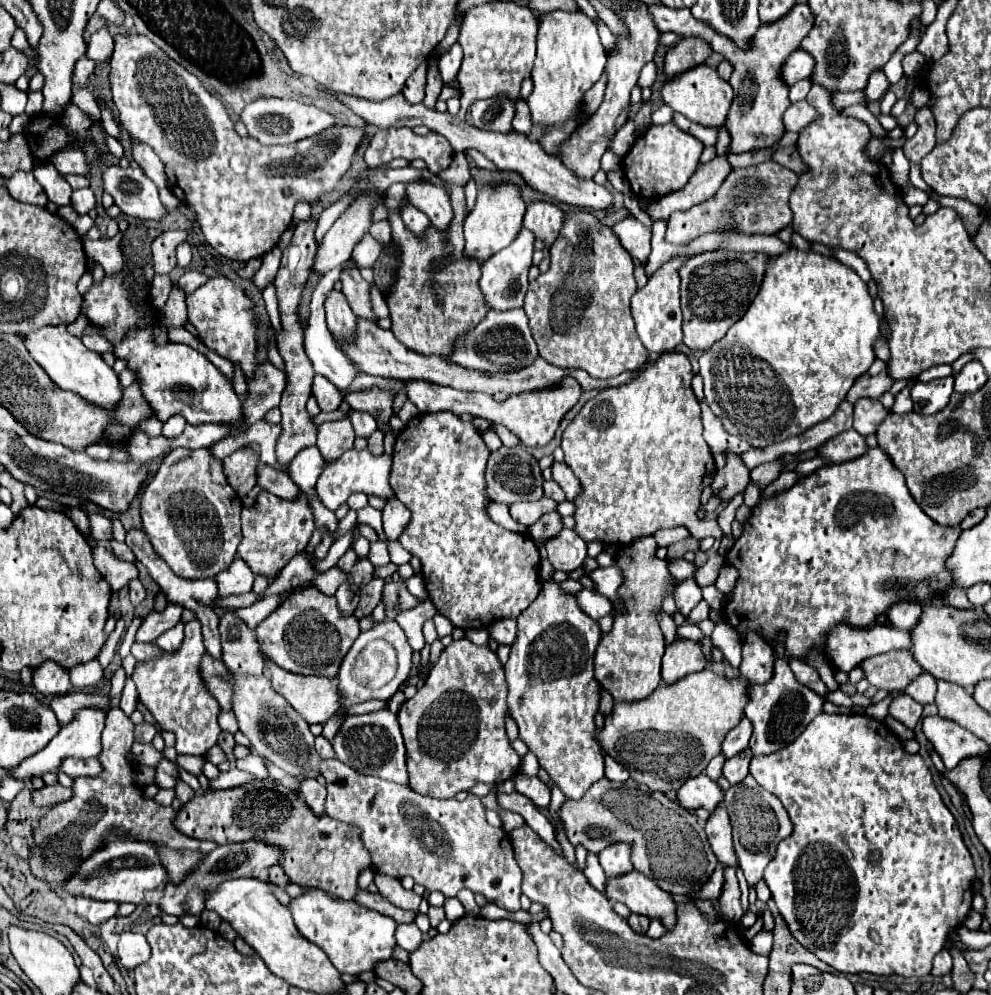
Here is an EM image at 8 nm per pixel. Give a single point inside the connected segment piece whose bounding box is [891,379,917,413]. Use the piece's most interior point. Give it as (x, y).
(903, 404)

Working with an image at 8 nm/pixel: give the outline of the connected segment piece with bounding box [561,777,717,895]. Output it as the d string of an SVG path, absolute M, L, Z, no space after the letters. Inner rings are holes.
M599 779L579 801L567 799L561 807L561 819L565 823L567 839L573 845L583 845L587 851L599 853L603 847L625 841L633 847L631 863L637 871L647 875L667 893L685 895L701 889L717 867L705 829L697 815L681 807L665 793L649 791L649 787L629 779L615 783Z

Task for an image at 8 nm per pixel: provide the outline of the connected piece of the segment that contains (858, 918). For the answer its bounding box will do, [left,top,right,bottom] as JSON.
[749,713,975,977]

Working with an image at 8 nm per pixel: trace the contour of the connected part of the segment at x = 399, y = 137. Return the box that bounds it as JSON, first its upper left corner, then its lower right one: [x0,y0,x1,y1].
[365,127,453,173]

